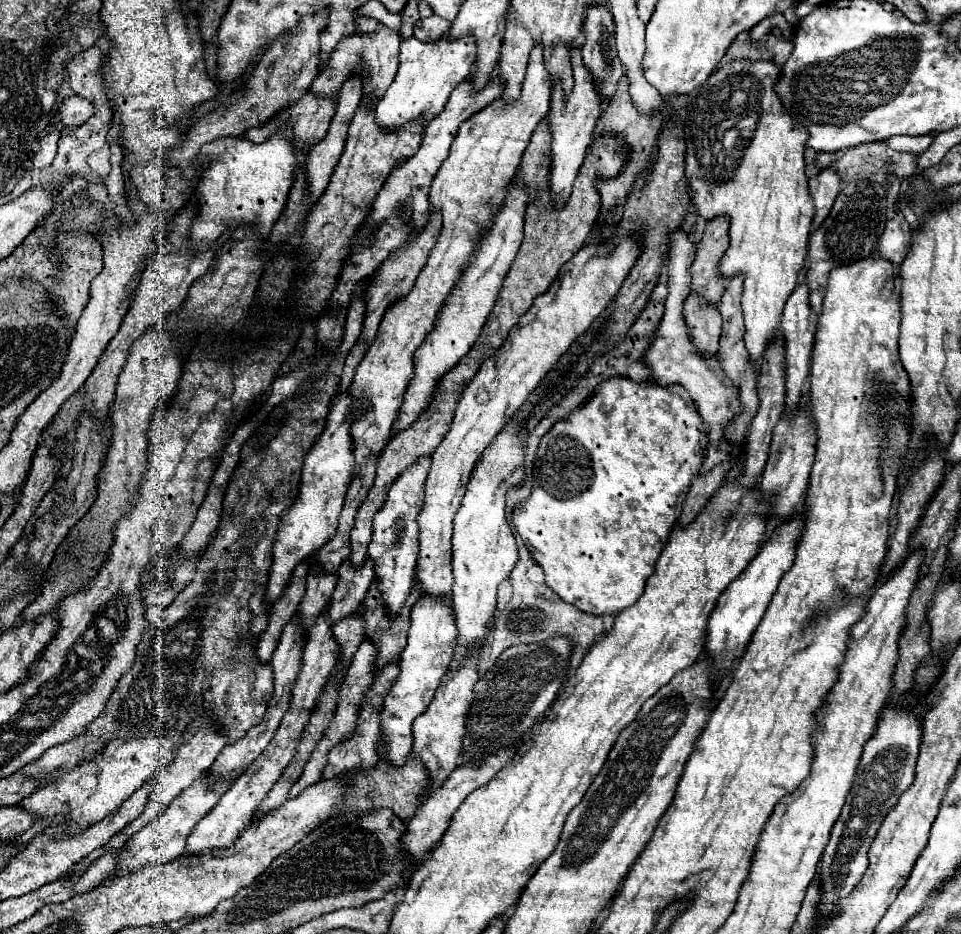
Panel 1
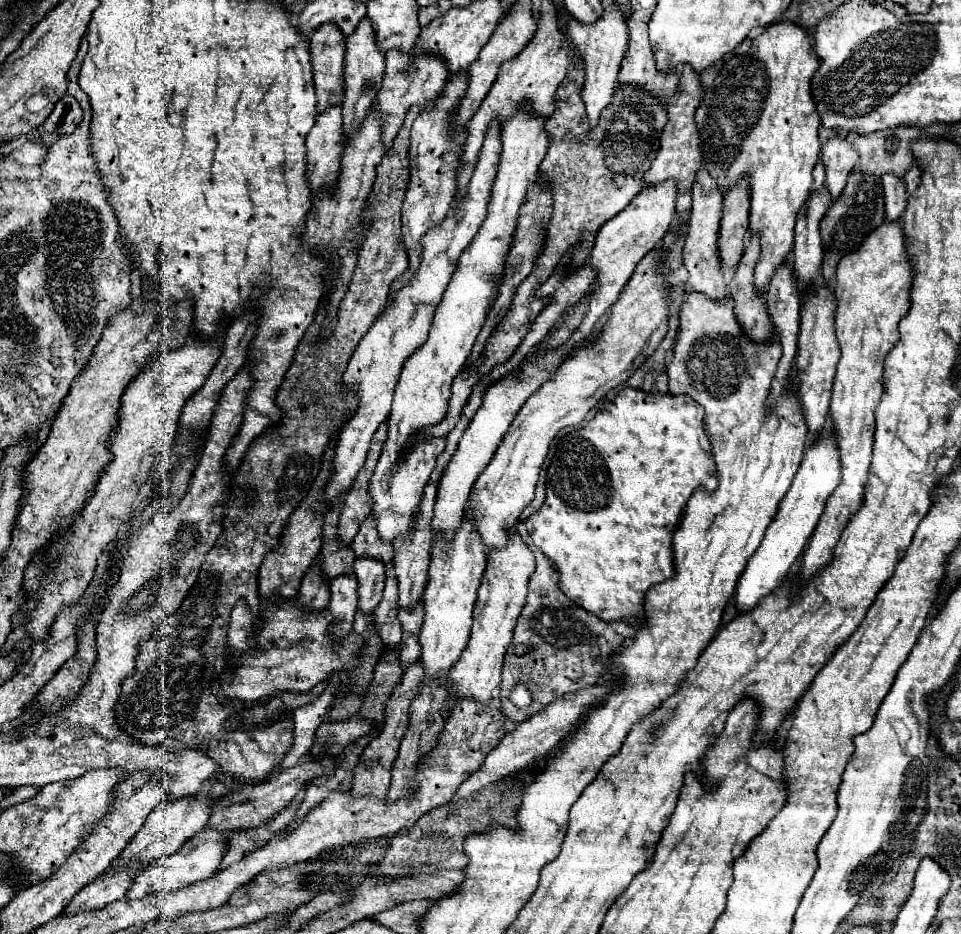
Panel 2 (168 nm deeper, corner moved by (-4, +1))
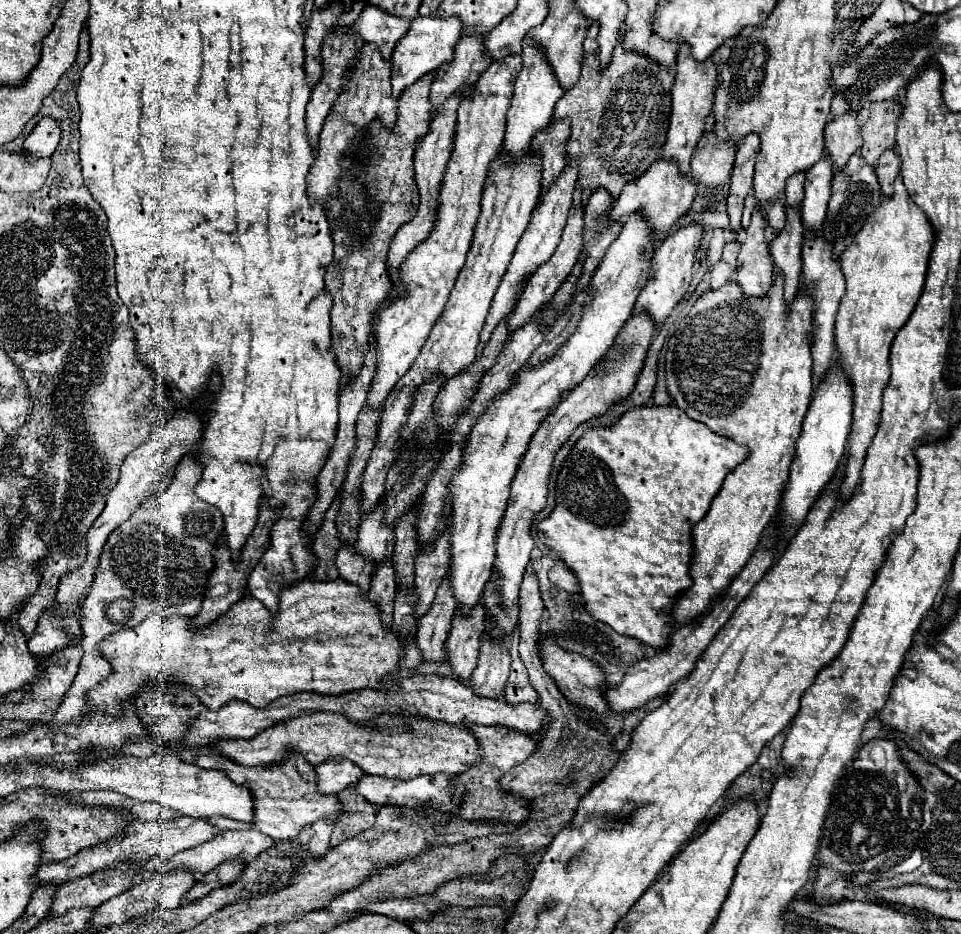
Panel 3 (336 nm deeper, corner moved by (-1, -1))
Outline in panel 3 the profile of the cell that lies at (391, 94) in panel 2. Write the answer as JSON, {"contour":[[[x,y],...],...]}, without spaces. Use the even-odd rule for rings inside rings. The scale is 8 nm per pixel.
{"contour":[[[416,17],[410,23],[408,33],[396,43],[392,53],[392,97],[398,99],[406,87],[422,79],[424,75],[440,69],[444,63],[454,59],[454,47],[460,41],[460,23],[456,19],[438,19],[438,17]]]}

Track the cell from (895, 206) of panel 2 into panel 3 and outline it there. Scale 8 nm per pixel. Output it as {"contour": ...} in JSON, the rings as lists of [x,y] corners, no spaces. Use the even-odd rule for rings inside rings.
{"contour":[[[884,151],[884,155],[880,157],[880,163],[876,165],[876,175],[882,187],[882,195],[884,199],[890,199],[894,195],[894,179],[900,173],[900,157],[896,151]]]}

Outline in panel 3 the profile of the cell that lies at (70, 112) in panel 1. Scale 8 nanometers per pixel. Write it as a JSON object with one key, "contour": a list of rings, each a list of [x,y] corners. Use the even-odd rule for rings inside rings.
{"contour":[[[42,117],[32,133],[24,139],[24,149],[28,155],[50,157],[60,141],[60,123],[52,117]]]}

